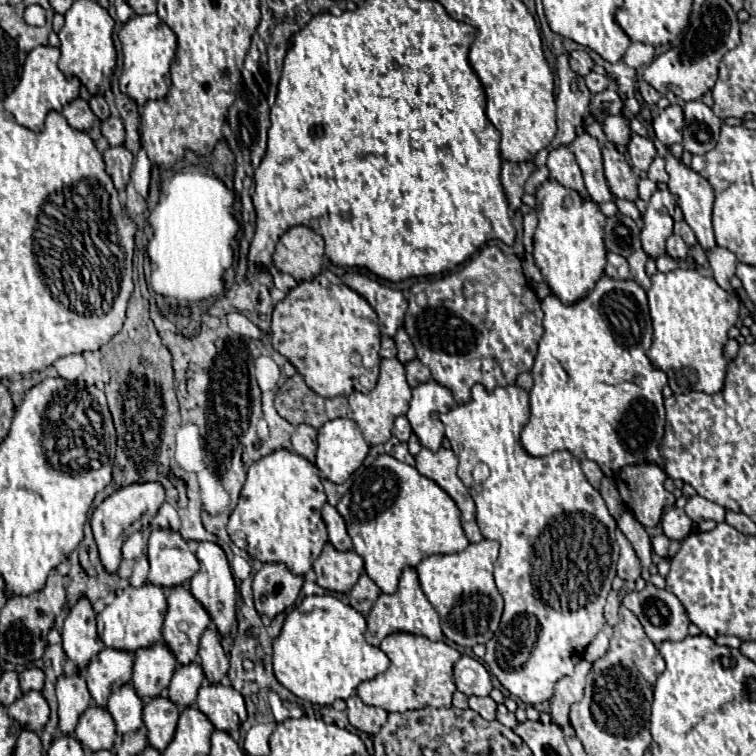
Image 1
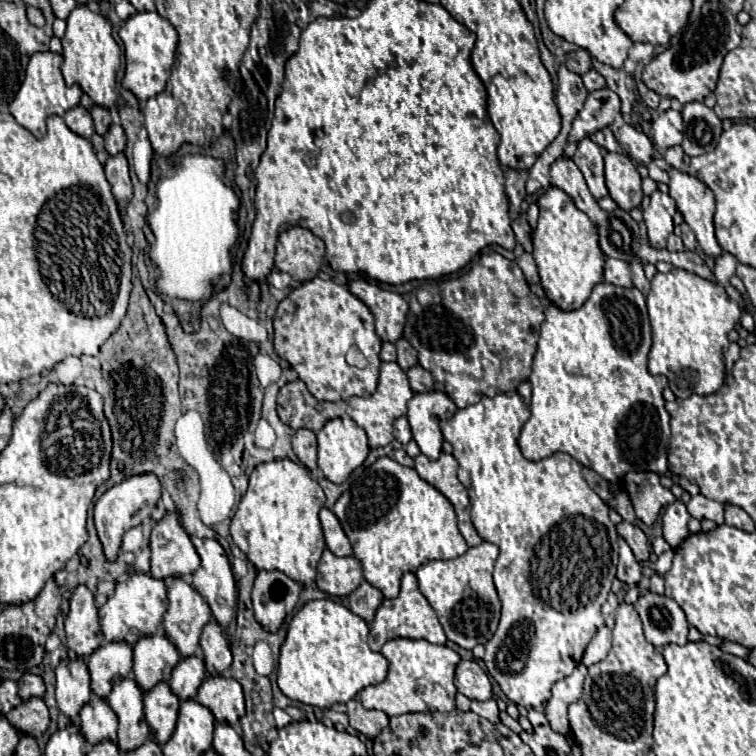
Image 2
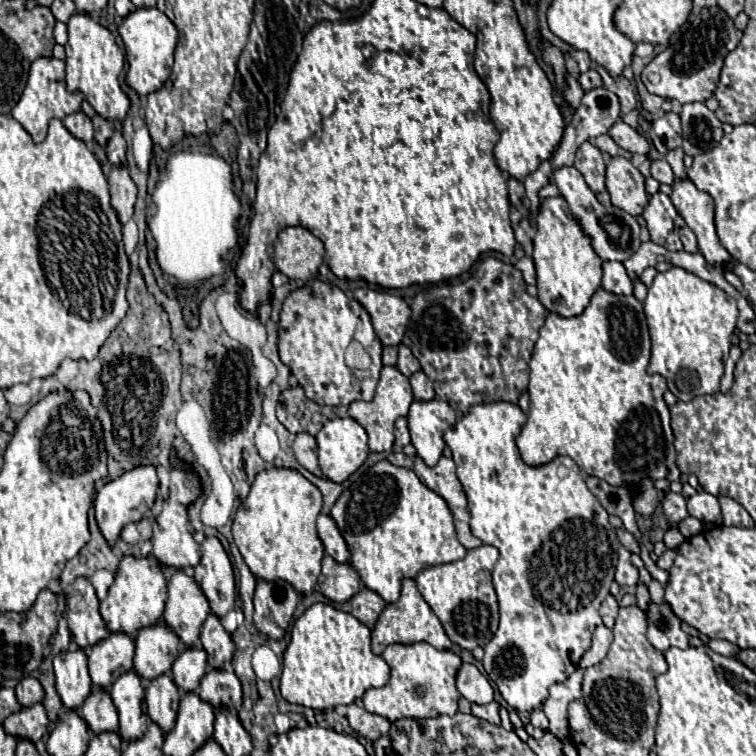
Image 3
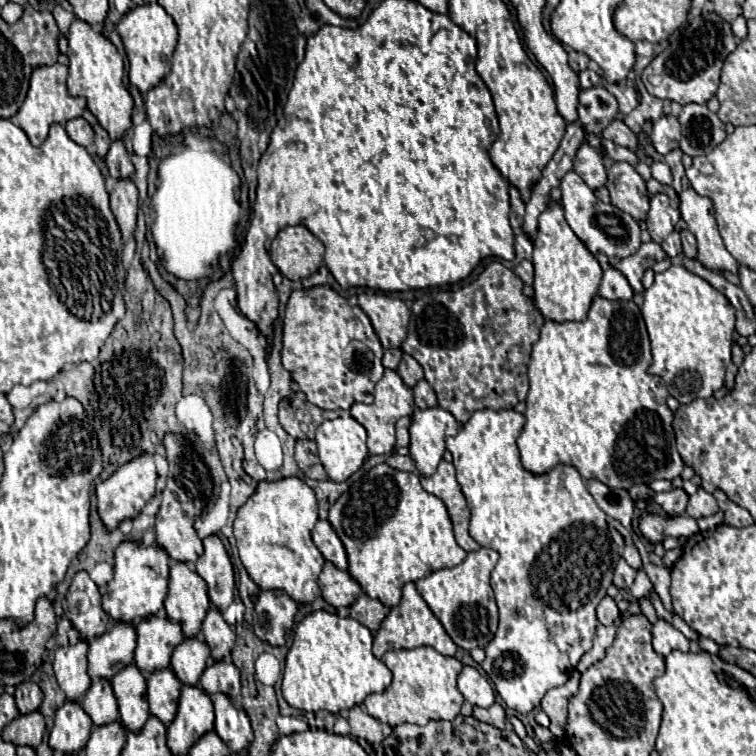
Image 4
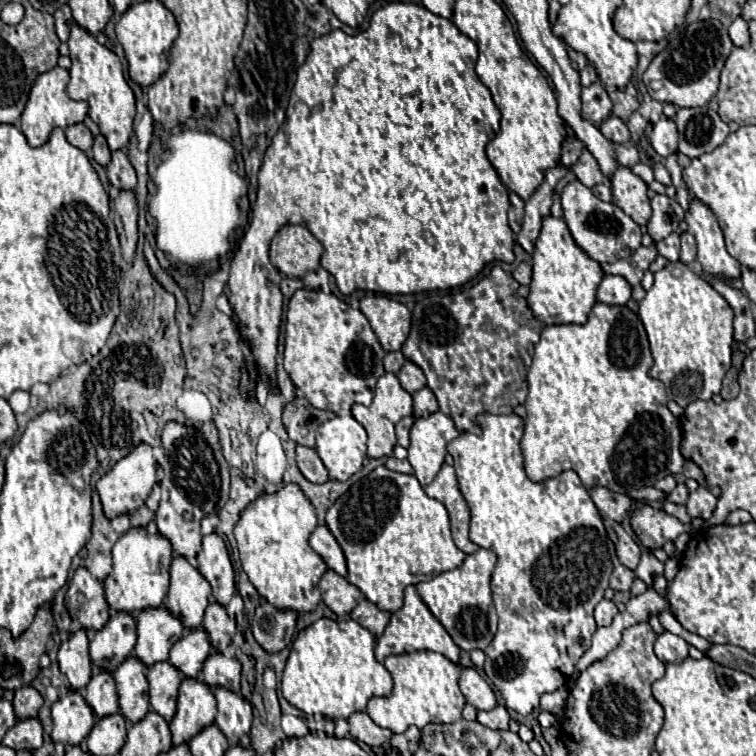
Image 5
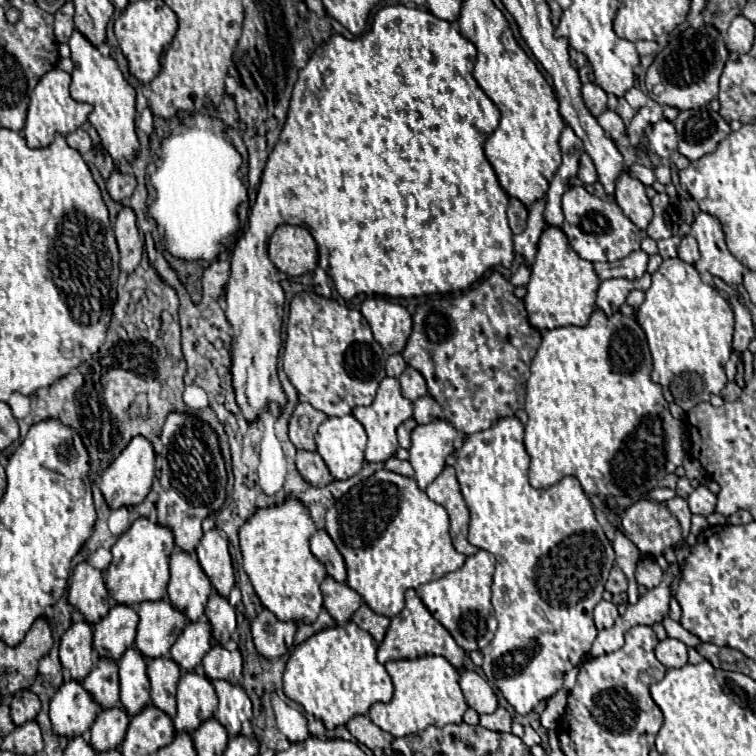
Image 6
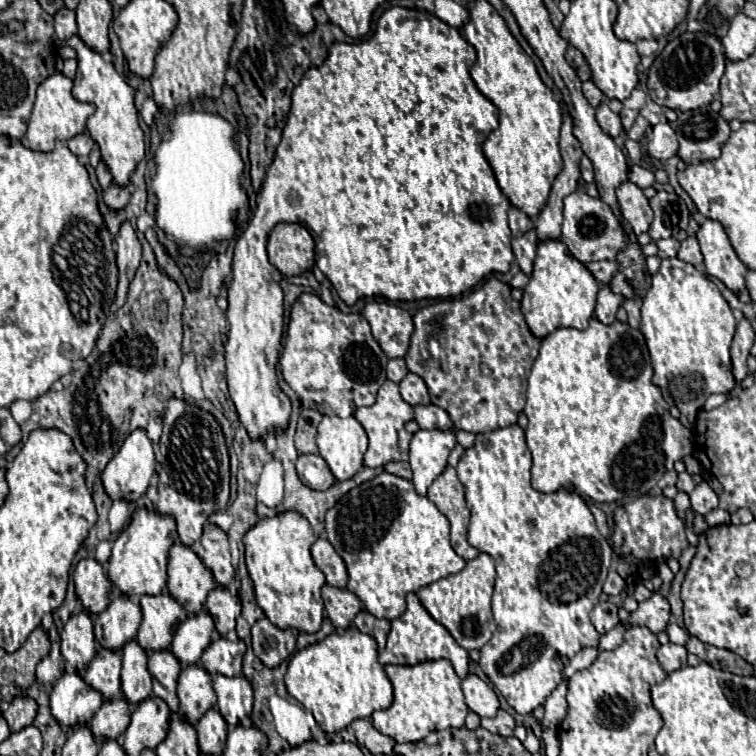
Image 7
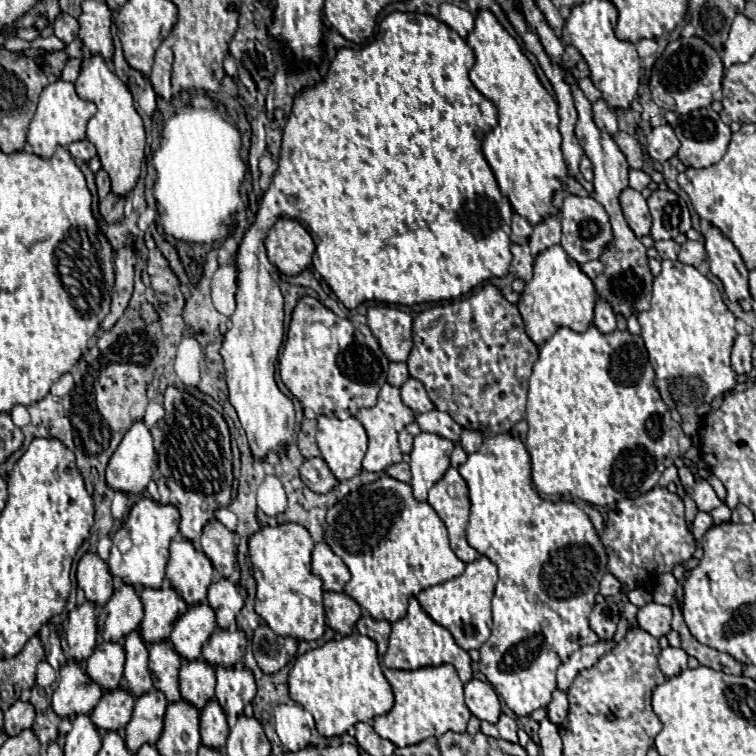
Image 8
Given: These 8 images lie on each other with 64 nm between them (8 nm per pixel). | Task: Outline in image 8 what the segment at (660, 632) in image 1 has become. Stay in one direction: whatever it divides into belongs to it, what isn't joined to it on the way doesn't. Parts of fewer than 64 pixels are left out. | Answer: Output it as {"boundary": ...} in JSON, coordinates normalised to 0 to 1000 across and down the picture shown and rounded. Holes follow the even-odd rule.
{"boundary":[[[878,857],[870,868],[870,878],[873,878],[873,886],[878,889],[878,894],[894,894],[899,892],[902,886],[907,886],[907,873],[910,873],[910,865],[902,860],[902,857]]]}

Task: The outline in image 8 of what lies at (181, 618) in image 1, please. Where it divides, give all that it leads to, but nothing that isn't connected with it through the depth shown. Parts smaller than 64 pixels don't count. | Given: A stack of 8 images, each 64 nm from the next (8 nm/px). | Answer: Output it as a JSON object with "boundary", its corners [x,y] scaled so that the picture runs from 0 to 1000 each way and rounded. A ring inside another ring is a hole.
{"boundary":[[[235,709],[225,720],[220,765],[249,802],[265,799],[267,794],[272,794],[275,775],[283,767],[283,751],[251,714]]]}

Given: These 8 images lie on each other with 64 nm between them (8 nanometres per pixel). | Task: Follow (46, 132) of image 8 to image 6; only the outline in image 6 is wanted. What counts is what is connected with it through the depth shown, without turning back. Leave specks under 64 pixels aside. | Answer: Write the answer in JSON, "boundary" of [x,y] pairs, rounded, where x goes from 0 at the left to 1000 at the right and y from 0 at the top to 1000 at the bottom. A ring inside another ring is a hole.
{"boundary":[[[77,87],[69,90],[61,101],[56,101],[56,106],[48,111],[48,116],[40,127],[34,161],[32,161],[32,183],[40,196],[58,196],[71,185],[74,175],[90,177],[114,164],[122,140],[95,132],[90,114],[93,114],[93,98],[79,93]]]}

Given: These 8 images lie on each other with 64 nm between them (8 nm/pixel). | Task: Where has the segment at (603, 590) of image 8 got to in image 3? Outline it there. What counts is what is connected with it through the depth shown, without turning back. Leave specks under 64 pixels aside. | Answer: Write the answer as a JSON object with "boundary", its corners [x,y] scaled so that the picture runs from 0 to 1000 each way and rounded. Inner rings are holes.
{"boundary":[[[825,722],[820,725],[820,741],[817,741],[817,749],[815,749],[815,770],[823,775],[823,778],[839,778],[841,770],[844,770],[844,751],[836,746],[833,741],[833,728],[828,728]]]}

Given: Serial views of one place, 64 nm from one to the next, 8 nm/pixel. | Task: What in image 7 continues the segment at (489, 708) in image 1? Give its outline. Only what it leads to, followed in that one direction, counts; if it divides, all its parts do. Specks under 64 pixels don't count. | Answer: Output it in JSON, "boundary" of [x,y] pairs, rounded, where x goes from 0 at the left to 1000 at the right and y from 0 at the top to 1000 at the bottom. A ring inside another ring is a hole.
{"boundary":[[[661,939],[653,950],[638,950],[638,963],[648,966],[653,971],[677,974],[680,971],[680,960],[683,960],[680,950],[672,942],[667,942],[667,939]]]}

